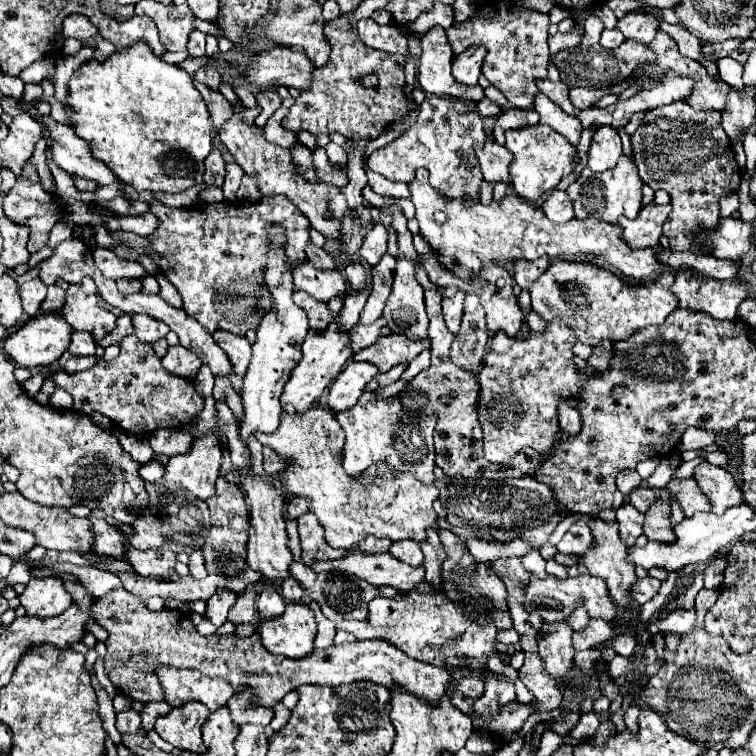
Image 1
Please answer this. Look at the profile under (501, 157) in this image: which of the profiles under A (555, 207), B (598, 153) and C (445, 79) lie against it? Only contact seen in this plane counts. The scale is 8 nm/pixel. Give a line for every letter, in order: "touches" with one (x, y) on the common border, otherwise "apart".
A: apart
B: apart
C: apart

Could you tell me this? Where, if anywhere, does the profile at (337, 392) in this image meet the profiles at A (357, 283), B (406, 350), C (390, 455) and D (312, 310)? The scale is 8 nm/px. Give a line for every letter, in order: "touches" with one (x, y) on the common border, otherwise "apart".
A: apart
B: touches (368, 362)
C: touches (351, 406)
D: apart

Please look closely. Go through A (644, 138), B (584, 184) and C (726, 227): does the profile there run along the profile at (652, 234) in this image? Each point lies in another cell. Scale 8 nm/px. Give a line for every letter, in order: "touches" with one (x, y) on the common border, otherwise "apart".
A: touches (666, 218)
B: touches (630, 218)
C: apart

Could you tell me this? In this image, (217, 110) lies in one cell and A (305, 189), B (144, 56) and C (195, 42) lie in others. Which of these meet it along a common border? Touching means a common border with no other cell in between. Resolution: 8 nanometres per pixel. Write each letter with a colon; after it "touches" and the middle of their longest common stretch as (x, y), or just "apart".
A: touches (228, 121)
B: touches (206, 105)
C: apart

